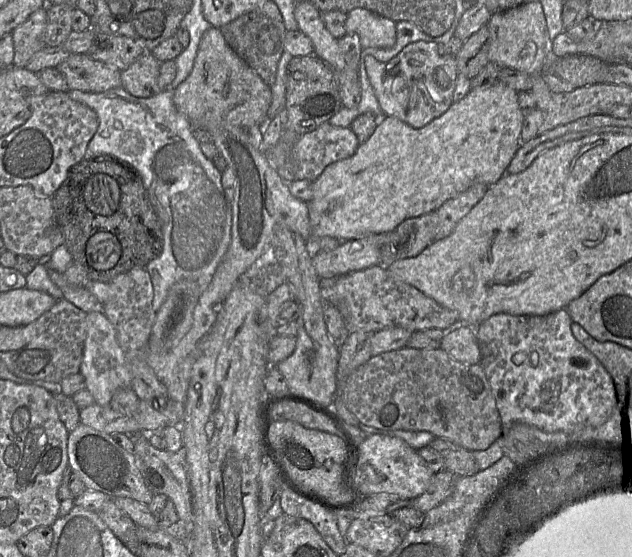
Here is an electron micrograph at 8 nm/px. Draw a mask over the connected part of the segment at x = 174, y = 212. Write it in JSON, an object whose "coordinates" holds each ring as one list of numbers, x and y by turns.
{"coordinates":[[123,87,93,93,69,90,71,99,94,110,98,128,87,145,88,154,110,154,132,164,140,173,148,198,159,217,163,234,161,253,145,267,153,286,152,308,157,312,170,287,178,281,195,281,203,292,225,255,231,241,232,205,221,184,221,172,204,156,193,136,193,126,173,103,173,88,165,88,148,98,135,97]]}

